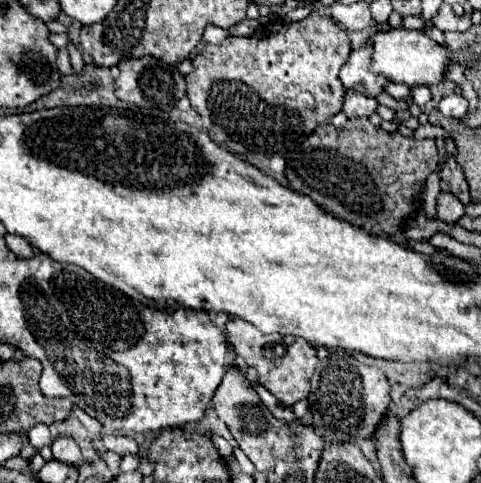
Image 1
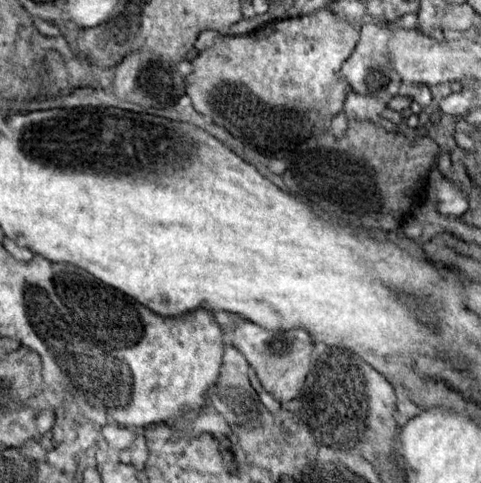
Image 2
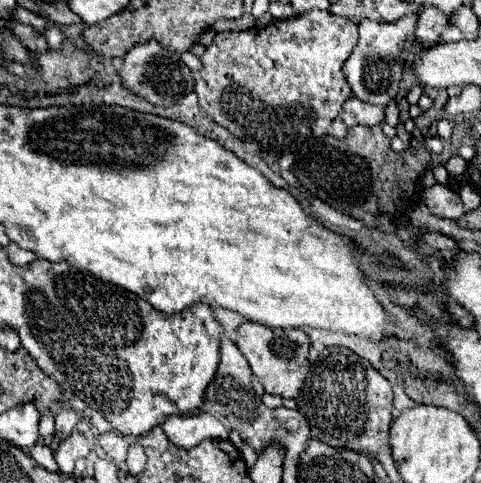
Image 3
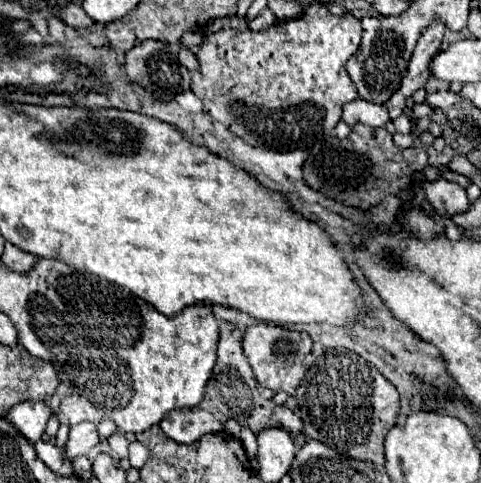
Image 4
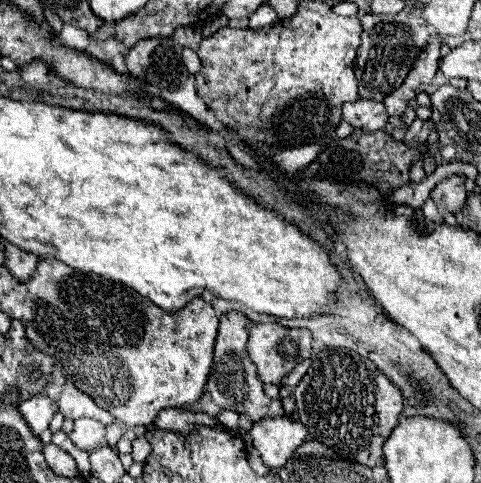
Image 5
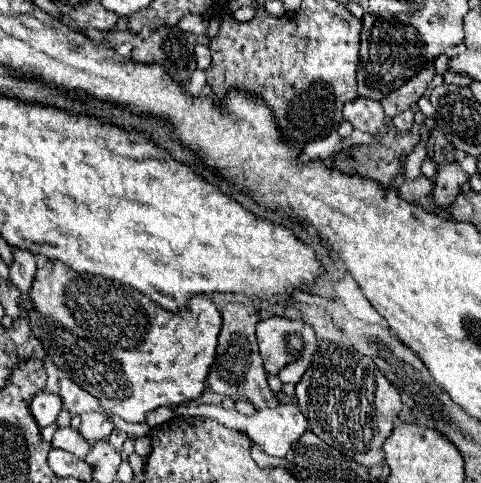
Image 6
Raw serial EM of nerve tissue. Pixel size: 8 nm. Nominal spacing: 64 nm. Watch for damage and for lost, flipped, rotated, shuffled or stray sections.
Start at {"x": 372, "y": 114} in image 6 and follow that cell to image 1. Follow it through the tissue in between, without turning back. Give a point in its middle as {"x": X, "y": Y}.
{"x": 356, "y": 105}

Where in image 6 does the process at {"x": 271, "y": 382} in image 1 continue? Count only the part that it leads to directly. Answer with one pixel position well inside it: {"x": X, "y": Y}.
{"x": 281, "y": 342}

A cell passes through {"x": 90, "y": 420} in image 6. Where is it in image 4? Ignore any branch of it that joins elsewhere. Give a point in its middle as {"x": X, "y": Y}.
{"x": 84, "y": 437}

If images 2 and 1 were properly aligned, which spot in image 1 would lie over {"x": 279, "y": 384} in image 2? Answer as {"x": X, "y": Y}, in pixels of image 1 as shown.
{"x": 281, "y": 387}

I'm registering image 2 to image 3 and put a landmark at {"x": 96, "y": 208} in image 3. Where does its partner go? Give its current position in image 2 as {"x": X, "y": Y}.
{"x": 93, "y": 207}

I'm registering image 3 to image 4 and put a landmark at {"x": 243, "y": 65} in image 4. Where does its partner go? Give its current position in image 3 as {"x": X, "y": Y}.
{"x": 245, "y": 64}

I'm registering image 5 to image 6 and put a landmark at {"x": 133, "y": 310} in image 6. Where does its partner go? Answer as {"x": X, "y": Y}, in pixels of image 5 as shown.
{"x": 130, "y": 305}

